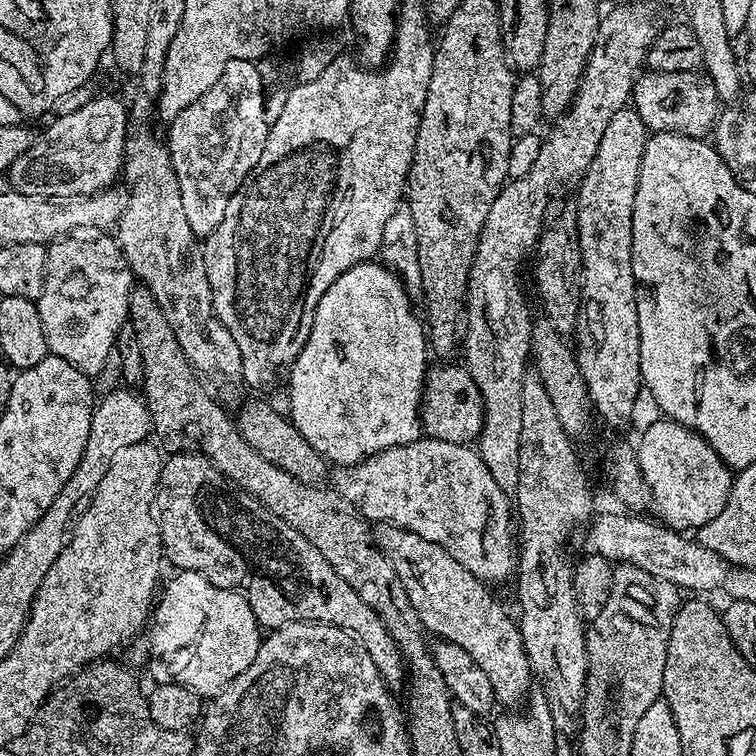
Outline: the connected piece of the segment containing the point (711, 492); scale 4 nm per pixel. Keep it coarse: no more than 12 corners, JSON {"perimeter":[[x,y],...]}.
{"perimeter":[[662,418],[636,457],[655,515],[698,530],[734,472],[698,433]]}

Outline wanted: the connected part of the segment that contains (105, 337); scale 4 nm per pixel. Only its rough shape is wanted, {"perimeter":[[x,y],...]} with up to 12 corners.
{"perimeter":[[112,240],[48,248],[38,301],[51,355],[95,374],[134,277]]}

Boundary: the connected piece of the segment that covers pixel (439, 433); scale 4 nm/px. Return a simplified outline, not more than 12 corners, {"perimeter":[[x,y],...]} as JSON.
{"perimeter":[[456,362],[429,367],[422,432],[471,445],[484,429],[482,394]]}

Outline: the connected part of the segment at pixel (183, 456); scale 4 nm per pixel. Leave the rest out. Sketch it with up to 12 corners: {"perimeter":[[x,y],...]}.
{"perimeter":[[198,452],[164,461],[173,569],[263,629],[351,632],[405,683],[382,618],[310,541]]}

